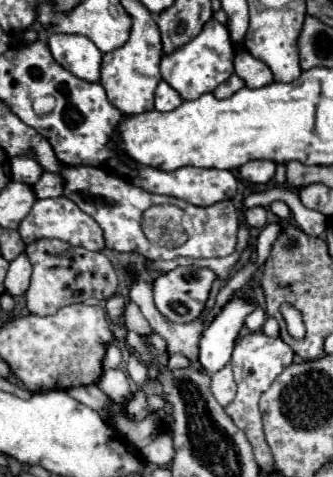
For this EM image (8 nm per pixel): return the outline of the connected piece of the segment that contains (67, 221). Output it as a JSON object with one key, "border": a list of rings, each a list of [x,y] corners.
{"border":[[[57,197],[57,199],[37,199],[31,213],[23,219],[23,223],[19,225],[19,235],[25,243],[31,243],[35,239],[61,239],[67,241],[71,245],[81,245],[89,251],[101,251],[105,247],[103,241],[103,231],[99,229],[97,221],[93,217],[89,217],[87,213],[83,213],[71,199],[67,197]]]}

